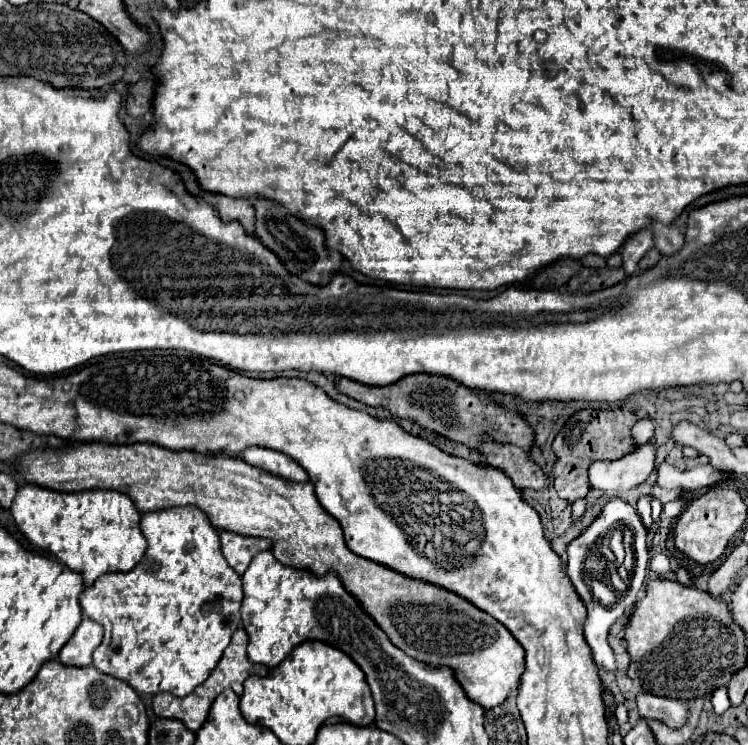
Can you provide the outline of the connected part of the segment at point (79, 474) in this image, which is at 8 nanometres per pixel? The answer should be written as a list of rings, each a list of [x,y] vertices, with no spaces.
[[[103,442],[73,444],[65,450],[31,452],[27,456],[21,456],[19,464],[23,468],[25,480],[31,484],[39,484],[43,488],[51,488],[59,492],[81,492],[81,490],[93,490],[93,488],[117,490],[131,496],[139,512],[151,512],[151,510],[161,510],[171,506],[197,506],[207,514],[211,524],[219,530],[227,530],[243,536],[271,538],[273,540],[271,552],[281,564],[293,566],[293,568],[309,568],[317,576],[329,570],[335,570],[341,582],[345,584],[345,588],[353,592],[353,596],[363,604],[363,608],[373,616],[373,620],[377,620],[377,624],[385,630],[385,634],[393,640],[397,648],[401,648],[405,654],[425,664],[451,666],[463,690],[473,702],[489,710],[489,708],[501,706],[507,700],[509,692],[519,688],[521,676],[525,672],[525,650],[515,640],[515,636],[501,622],[497,622],[493,616],[479,610],[475,604],[461,598],[459,594],[449,592],[441,586],[429,584],[425,580],[409,578],[383,564],[377,564],[373,560],[353,554],[345,544],[339,522],[321,508],[315,496],[313,482],[295,484],[289,480],[281,480],[273,474],[267,474],[259,468],[249,466],[239,456],[203,456],[195,452],[171,452],[155,444],[127,444],[127,446],[111,446]]]

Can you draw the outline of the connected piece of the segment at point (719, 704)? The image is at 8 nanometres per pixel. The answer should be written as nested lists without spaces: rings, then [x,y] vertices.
[[[717,688],[711,694],[711,704],[713,704],[713,710],[717,714],[723,714],[725,710],[729,710],[731,708],[731,702],[729,702],[729,696],[727,696],[727,688]]]

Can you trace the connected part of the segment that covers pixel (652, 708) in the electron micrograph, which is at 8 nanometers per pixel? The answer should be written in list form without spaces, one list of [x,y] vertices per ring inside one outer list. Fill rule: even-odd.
[[[637,694],[635,698],[639,714],[645,718],[657,718],[663,720],[665,724],[669,724],[671,728],[677,728],[681,724],[685,724],[687,720],[687,706],[681,700],[671,700],[671,698],[659,698],[653,694]]]

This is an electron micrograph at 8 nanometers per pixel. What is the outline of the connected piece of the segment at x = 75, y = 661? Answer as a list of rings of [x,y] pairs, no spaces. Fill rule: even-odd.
[[[83,618],[71,640],[59,652],[59,660],[69,666],[89,666],[95,648],[101,644],[103,628],[101,624]]]

